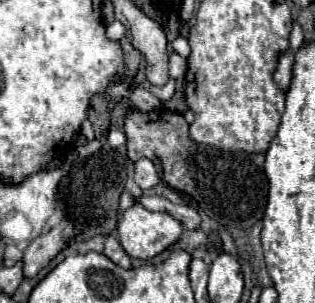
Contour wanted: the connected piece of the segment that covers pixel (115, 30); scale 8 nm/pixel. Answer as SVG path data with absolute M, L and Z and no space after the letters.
M114 21L114 23L106 25L106 35L108 35L110 41L120 41L124 37L124 33L126 33L126 29L122 27L120 21Z

